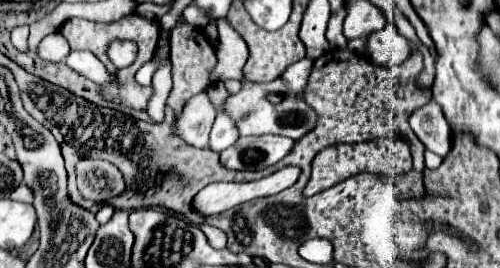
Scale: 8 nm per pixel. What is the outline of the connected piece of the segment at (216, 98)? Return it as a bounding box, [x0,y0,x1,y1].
[208,81,228,105]

